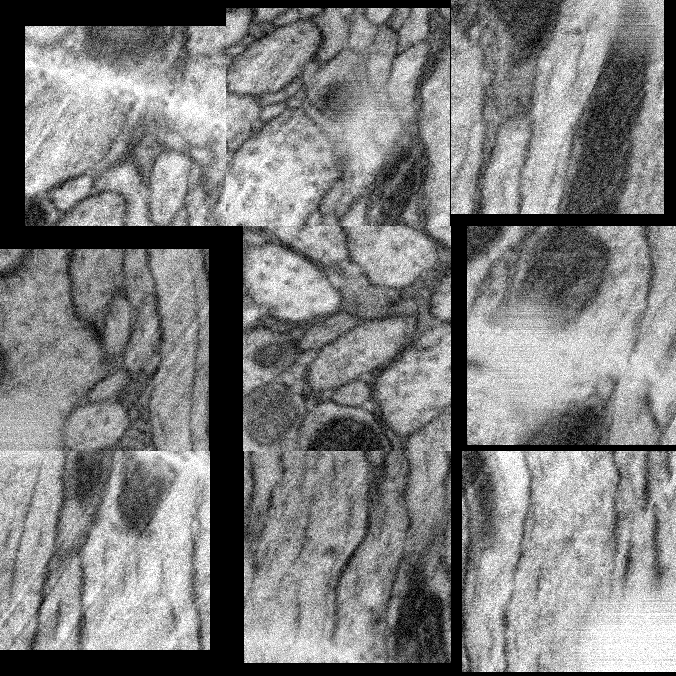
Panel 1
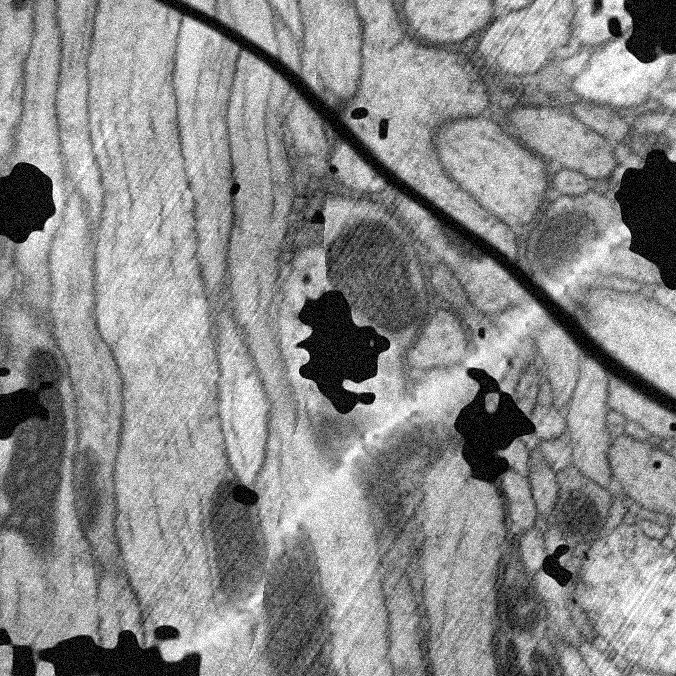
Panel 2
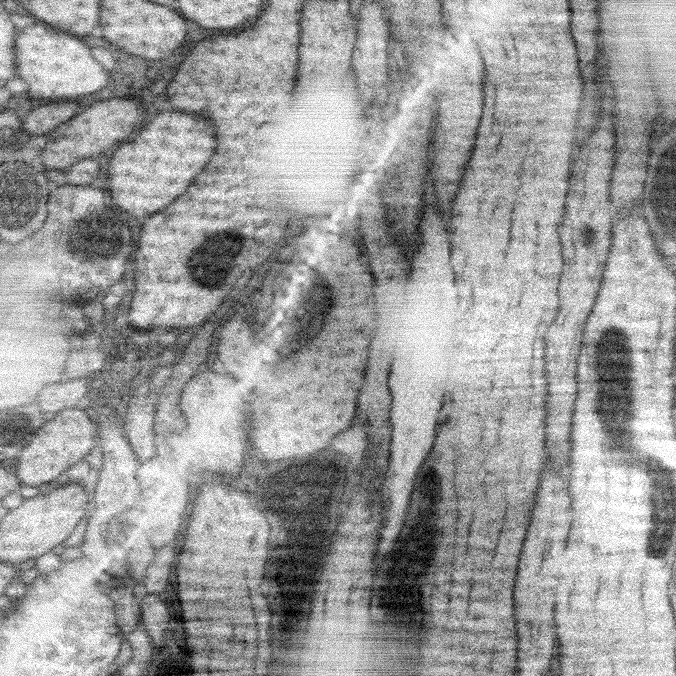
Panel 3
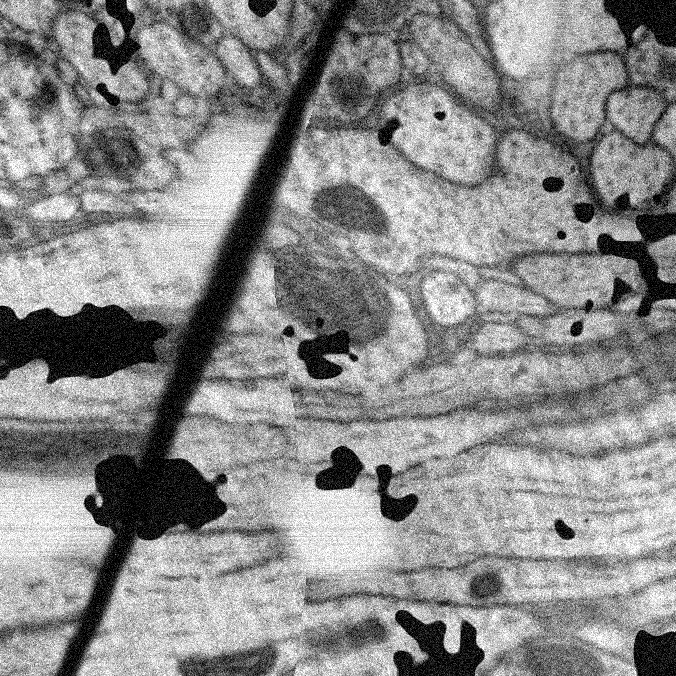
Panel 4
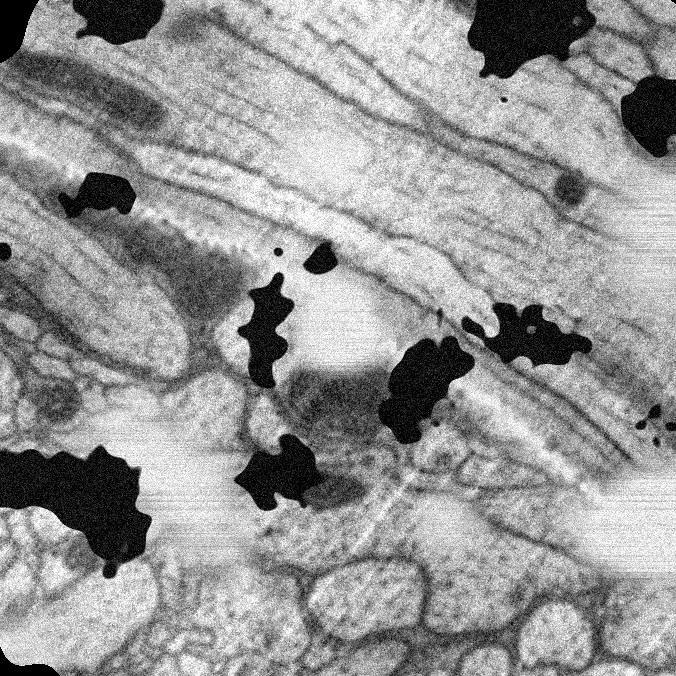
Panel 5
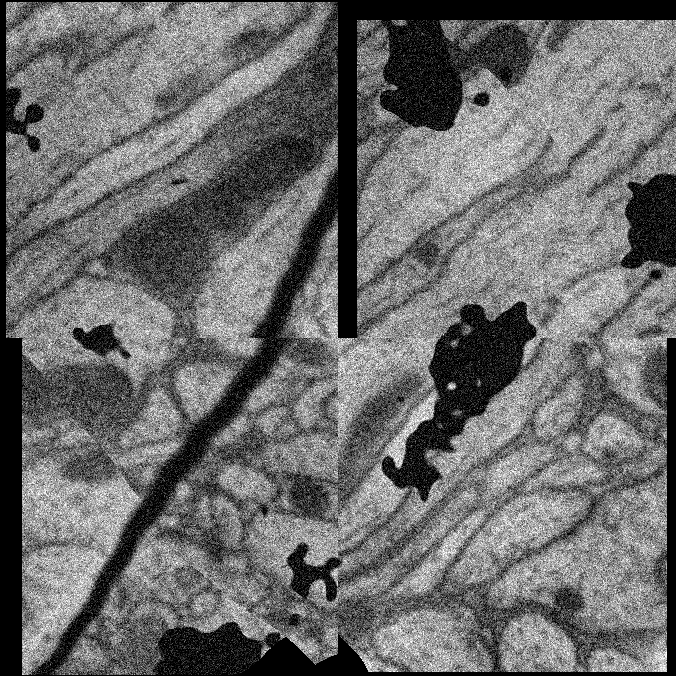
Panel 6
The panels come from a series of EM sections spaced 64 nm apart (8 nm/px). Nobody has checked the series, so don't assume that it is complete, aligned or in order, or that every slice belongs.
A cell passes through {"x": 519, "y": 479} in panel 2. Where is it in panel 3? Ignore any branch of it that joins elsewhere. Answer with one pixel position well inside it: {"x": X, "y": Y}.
{"x": 158, "y": 576}

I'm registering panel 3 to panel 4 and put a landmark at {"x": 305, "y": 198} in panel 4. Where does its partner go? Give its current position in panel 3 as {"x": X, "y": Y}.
{"x": 199, "y": 297}

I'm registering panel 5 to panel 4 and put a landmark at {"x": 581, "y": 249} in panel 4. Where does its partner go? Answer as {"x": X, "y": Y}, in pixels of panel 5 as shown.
{"x": 547, "y": 548}

